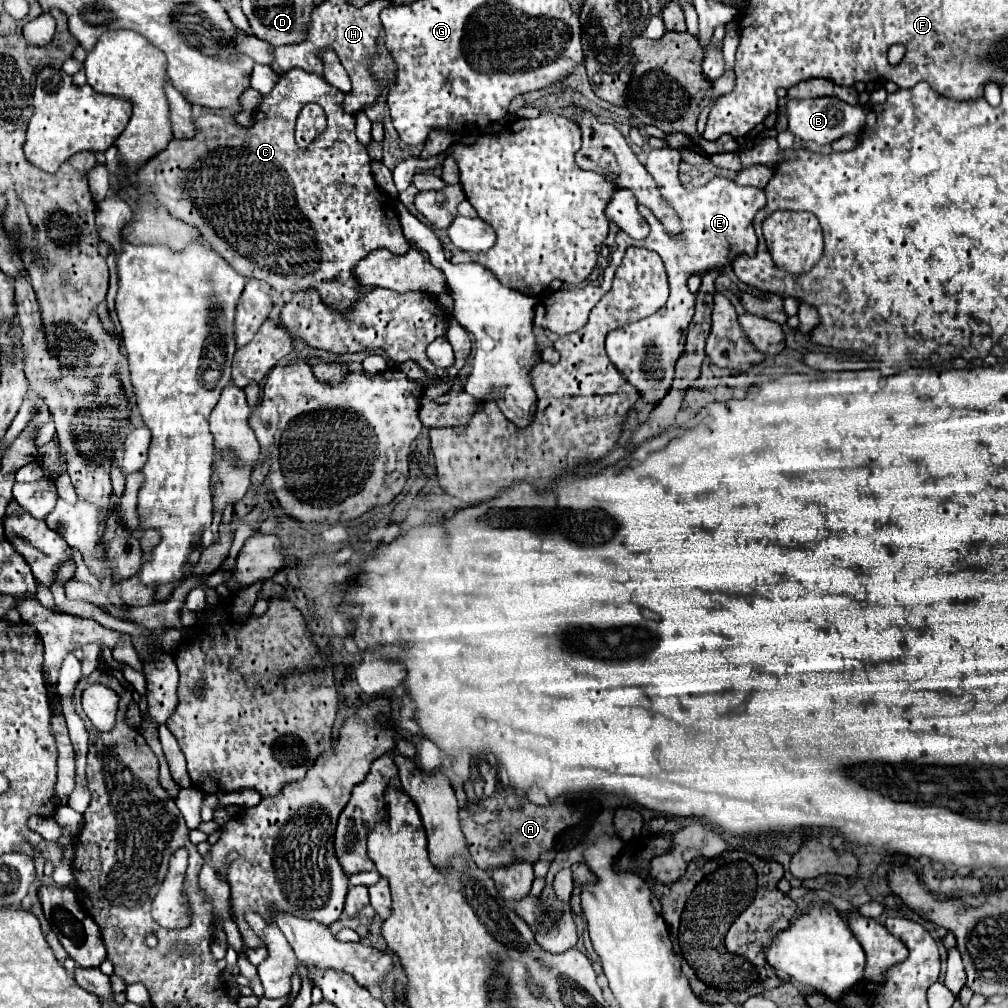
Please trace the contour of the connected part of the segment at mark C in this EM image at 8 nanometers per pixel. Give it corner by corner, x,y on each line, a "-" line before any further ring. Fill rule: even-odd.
290,70
290,72
282,74
280,80
278,80
278,84
272,88
272,92
266,94
266,96
262,98
262,102
260,102
260,106
258,106
258,118
254,120
254,126
252,126
252,128
242,128
242,126
238,126
238,124
234,122
234,116
230,118
230,116
222,116
222,114
216,114
216,112
206,112
204,116
196,118
196,128
198,128
196,136
194,136
192,140
172,140
164,152
160,152
156,158
152,158
148,164
144,164
144,166
138,170
136,178
138,178
138,182
140,182
140,188
134,188
134,186
126,184
126,192
130,194
130,198
132,198
134,202
138,200
138,196
140,196
142,192
152,192
152,194
158,198
158,202
162,202
164,206
168,206
168,210
170,210
176,218
180,218
180,220
186,222
186,224
192,224
192,226
200,228
202,238
204,238
204,240
206,240
206,242
208,242
208,244
210,244
210,246
212,246
212,248
236,270
236,272
240,272
242,276
264,280
264,282
268,282
276,292
290,292
290,294
294,294
294,292
304,292
304,290
308,290
308,288
314,288
314,290
320,294
322,302
324,302
328,308
334,308
336,312
346,314
348,308
352,308
352,306
356,304
358,296
364,292
364,290
362,290
362,284
356,280
356,276
354,276
354,272
352,272
352,270
356,268
356,264
358,264
362,258
366,258
370,252
378,250
378,248
386,248
386,250
390,250
390,252
394,252
394,254
406,254
406,252
410,250
410,242
408,242
408,240
404,238
404,234
402,234
400,220
398,220
394,208
390,208
390,206
394,206
392,198
390,198
386,192
382,192
382,190
378,188
378,184
374,182
374,176
372,176
372,170
370,170
370,156
368,156
368,150
358,142
356,132
354,132
354,128
356,128
356,118
350,116
348,112
344,112
342,102
344,102
344,94
342,94
338,88
330,86
322,76
310,74
310,72
304,72
304,70
-
308,102
316,102
316,104
320,104
320,106
324,108
324,112
326,112
326,116
328,116
327,128
310,144
310,146
308,146
308,148
300,148
300,146
296,144
296,140
294,140
294,126
296,126
298,112
300,112

